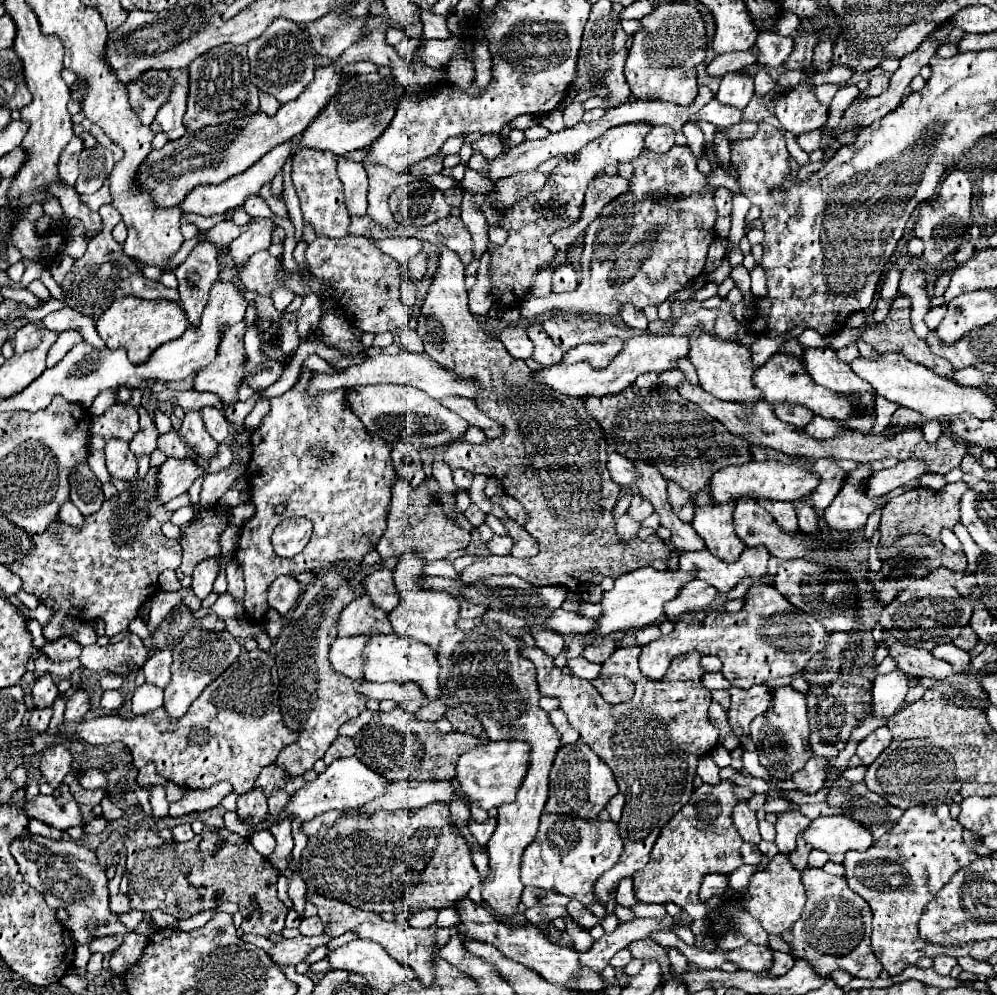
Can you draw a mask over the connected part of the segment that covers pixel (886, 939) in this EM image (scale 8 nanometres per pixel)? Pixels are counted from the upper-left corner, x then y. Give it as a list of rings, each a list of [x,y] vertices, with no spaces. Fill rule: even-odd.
[[[948,805],[912,807],[868,851],[846,853],[842,863],[846,869],[844,877],[850,889],[872,907],[872,949],[892,977],[900,975],[906,967],[916,965],[922,957],[936,957],[942,953],[940,945],[920,939],[918,921],[922,909],[936,897],[950,877],[980,857],[962,845],[962,831],[964,827],[950,817]]]

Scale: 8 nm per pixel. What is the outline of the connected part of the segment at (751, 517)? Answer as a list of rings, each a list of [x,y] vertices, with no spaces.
[[[742,499],[736,503],[734,531],[742,537],[742,541],[748,547],[764,545],[766,549],[770,549],[774,557],[784,561],[804,557],[808,549],[816,547],[814,537],[806,537],[802,533],[784,533],[770,517],[770,513],[764,509],[764,505],[752,499]]]

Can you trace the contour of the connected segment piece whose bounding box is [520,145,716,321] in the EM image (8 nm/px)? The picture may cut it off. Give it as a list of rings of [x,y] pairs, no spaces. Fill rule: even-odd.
[[[674,145],[668,153],[642,151],[638,159],[632,161],[634,177],[630,181],[630,191],[616,197],[602,209],[602,215],[596,217],[584,235],[584,253],[582,253],[582,281],[572,293],[550,293],[546,297],[528,297],[520,307],[520,319],[532,321],[544,313],[576,313],[576,315],[602,315],[616,317],[620,315],[626,303],[632,303],[636,309],[646,305],[658,305],[666,301],[672,293],[686,287],[694,281],[706,263],[708,245],[714,239],[714,221],[716,207],[714,201],[702,201],[704,195],[710,195],[712,189],[706,185],[706,175],[698,173],[696,157],[684,145]],[[654,195],[686,195],[696,199],[696,211],[672,211],[658,205],[652,205]]]

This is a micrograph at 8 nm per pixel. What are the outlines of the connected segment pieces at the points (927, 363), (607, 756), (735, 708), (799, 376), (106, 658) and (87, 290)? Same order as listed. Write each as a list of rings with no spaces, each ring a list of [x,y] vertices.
[[[898,295],[898,297],[892,301],[892,307],[890,307],[886,319],[884,319],[882,323],[876,323],[876,325],[864,329],[862,339],[864,339],[866,343],[870,343],[878,353],[900,353],[900,355],[904,355],[906,359],[910,359],[912,363],[920,363],[920,365],[932,369],[932,371],[934,371],[936,375],[940,375],[940,377],[952,377],[952,375],[954,375],[952,365],[950,365],[946,359],[934,355],[934,353],[930,351],[930,347],[928,347],[922,339],[918,339],[918,337],[914,335],[912,325],[910,325],[910,311],[912,311],[910,301],[908,301],[906,297],[900,297],[900,295]]]
[[[522,645],[522,655],[536,663],[536,679],[542,695],[558,697],[562,711],[568,715],[572,727],[578,729],[580,741],[586,743],[614,773],[620,793],[626,797],[624,813],[618,823],[620,837],[624,837],[624,853],[620,861],[596,881],[596,899],[606,905],[620,879],[634,875],[648,863],[654,841],[662,827],[688,803],[692,793],[692,779],[696,777],[698,757],[710,753],[718,745],[718,731],[708,721],[710,691],[702,687],[700,653],[684,653],[670,665],[670,679],[648,681],[640,673],[640,647],[616,649],[602,663],[600,677],[622,675],[636,683],[636,693],[626,703],[608,703],[596,691],[592,681],[574,675],[562,675],[554,667],[554,659],[546,657],[536,645]]]
[[[754,685],[752,689],[730,687],[730,709],[728,723],[738,741],[750,739],[750,723],[754,717],[764,715],[770,709],[770,689],[764,685]]]
[[[776,353],[762,367],[756,369],[756,373],[752,375],[752,385],[756,389],[760,389],[760,393],[764,393],[764,401],[770,405],[782,405],[782,403],[804,405],[810,411],[814,411],[816,415],[828,417],[828,419],[848,419],[850,415],[856,413],[856,411],[852,411],[854,397],[840,397],[840,393],[816,385],[812,381],[812,377],[806,373],[806,369],[798,357]]]
[[[126,635],[124,639],[100,647],[98,643],[86,645],[80,655],[80,663],[90,671],[130,675],[148,659],[148,649],[138,635]]]
[[[104,227],[100,235],[90,239],[88,249],[82,259],[74,261],[72,271],[62,281],[64,301],[68,307],[82,315],[92,315],[96,311],[106,311],[114,299],[136,295],[140,299],[166,299],[180,305],[178,289],[168,289],[162,283],[146,279],[140,271],[134,269],[134,259],[122,251],[122,245],[112,239],[112,229]]]

